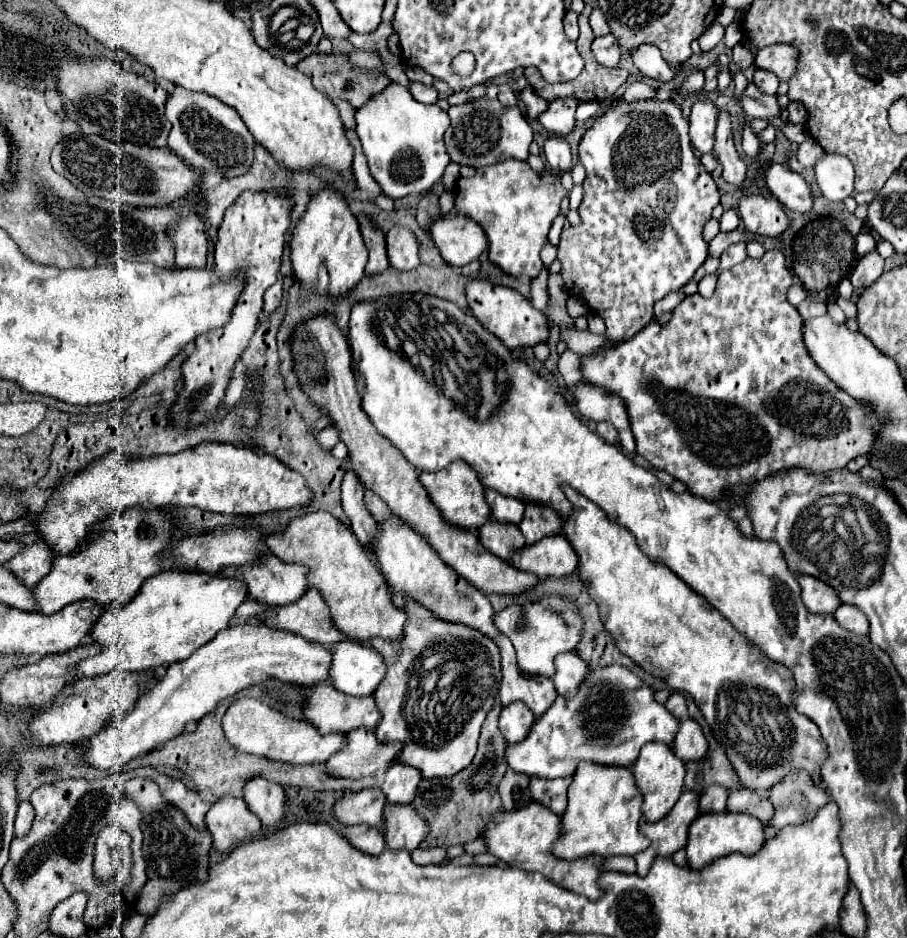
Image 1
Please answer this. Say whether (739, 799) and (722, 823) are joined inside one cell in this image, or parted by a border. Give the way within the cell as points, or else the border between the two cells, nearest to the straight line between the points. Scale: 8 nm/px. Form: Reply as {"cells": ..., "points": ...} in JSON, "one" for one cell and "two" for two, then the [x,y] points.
{"cells":"two","points":[[728,811],[732,813],[747,813],[748,815],[754,816],[756,819],[759,819],[764,824],[764,827],[768,829]]}

